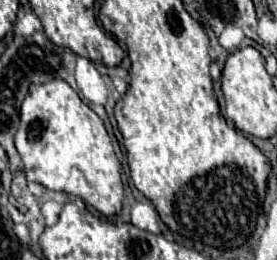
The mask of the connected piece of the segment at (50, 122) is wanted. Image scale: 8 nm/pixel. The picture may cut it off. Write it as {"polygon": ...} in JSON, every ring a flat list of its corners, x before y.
{"polygon":[[60,78,40,86,30,86,20,110,16,148,26,166,26,178,48,190,80,196,102,216,116,216,122,210,124,188,120,162,114,154,104,122,80,100,80,96]]}

